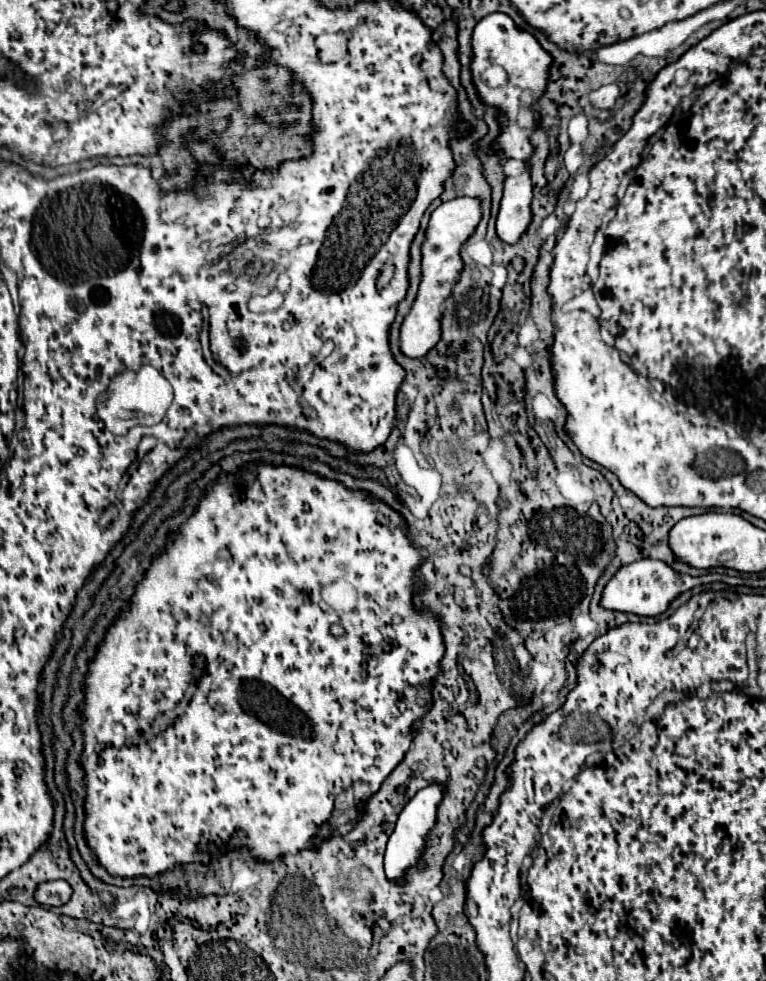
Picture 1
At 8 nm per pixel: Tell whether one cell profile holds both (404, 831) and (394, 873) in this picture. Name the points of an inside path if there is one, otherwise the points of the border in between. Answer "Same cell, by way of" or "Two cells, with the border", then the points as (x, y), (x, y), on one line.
Same cell, by way of (400, 852)

